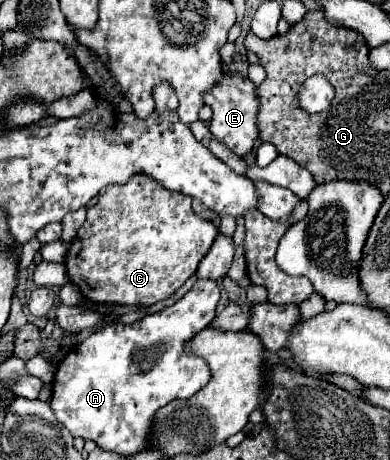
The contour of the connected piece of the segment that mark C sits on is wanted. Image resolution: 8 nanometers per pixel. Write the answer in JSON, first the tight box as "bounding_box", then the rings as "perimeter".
{"bounding_box":[66,175,216,307],"perimeter":[[[136,175],[126,185],[104,187],[98,203],[88,209],[86,221],[66,253],[68,279],[94,303],[150,307],[168,299],[196,273],[216,235],[214,223],[194,213],[188,195],[166,191]]]}

